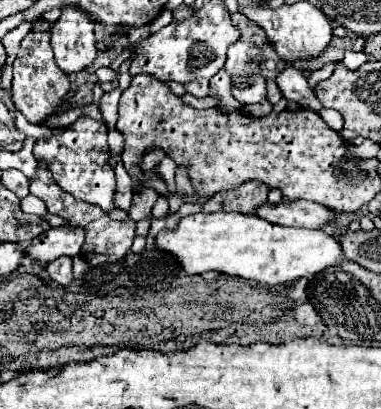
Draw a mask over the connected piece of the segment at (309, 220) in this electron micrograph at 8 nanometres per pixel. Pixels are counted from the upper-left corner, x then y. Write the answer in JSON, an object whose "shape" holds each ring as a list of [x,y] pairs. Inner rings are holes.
{"shape":[[[285,198],[279,204],[265,202],[255,212],[259,218],[281,224],[281,226],[299,226],[299,228],[321,228],[323,224],[333,220],[333,214],[329,208],[319,206],[317,202],[287,202]]]}

